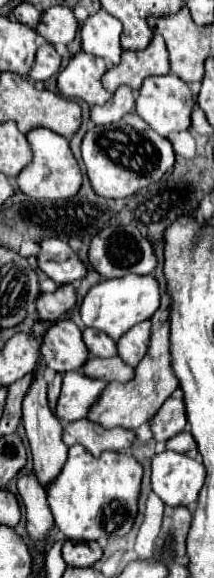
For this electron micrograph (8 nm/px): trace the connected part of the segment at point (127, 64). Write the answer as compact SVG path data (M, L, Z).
M154 35L150 45L142 51L124 51L122 61L102 75L106 91L114 93L120 85L140 89L144 77L170 73L168 51L162 35Z

